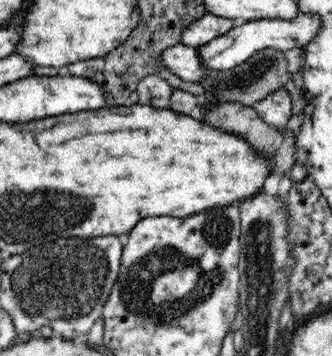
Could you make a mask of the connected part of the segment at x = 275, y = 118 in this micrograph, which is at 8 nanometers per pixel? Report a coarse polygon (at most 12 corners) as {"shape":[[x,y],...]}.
{"shape":[[284,87],[252,106],[273,129],[286,129],[293,115]]}

